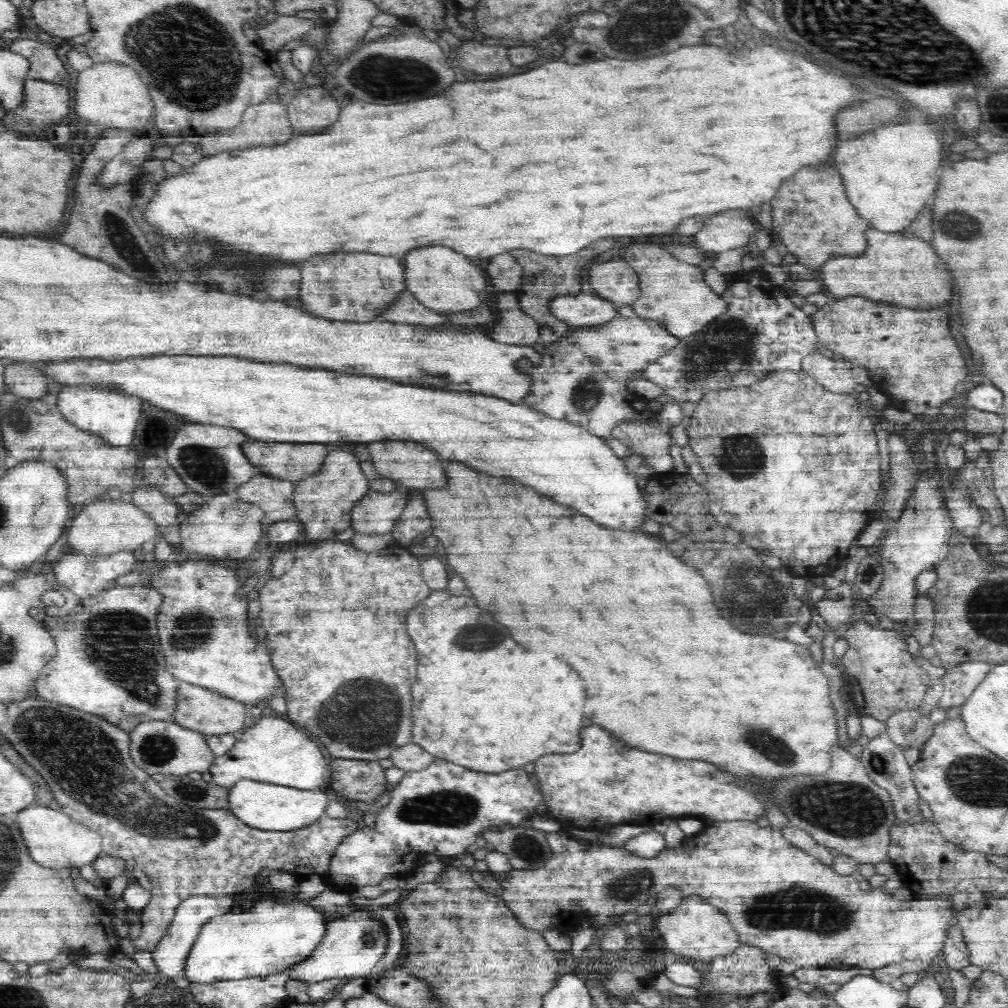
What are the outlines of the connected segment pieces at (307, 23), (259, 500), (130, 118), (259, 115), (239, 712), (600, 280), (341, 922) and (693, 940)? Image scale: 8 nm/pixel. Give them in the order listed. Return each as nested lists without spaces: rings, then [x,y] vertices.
[[[297,15],[279,16],[266,26],[256,30],[261,36],[263,44],[260,46],[265,52],[279,51],[279,47],[292,39],[300,39],[308,30],[316,26],[315,19],[299,18]]]
[[[254,475],[250,480],[240,482],[234,494],[240,500],[255,502],[262,508],[266,523],[292,520],[297,510],[292,502],[293,481],[276,476]]]
[[[119,60],[94,63],[88,69],[82,70],[78,73],[75,90],[75,109],[72,113],[78,112],[76,116],[92,124],[114,128],[144,127],[155,110],[151,94],[148,94],[148,86],[144,84],[140,73],[132,65]]]
[[[266,100],[260,104],[251,104],[244,110],[240,122],[232,129],[218,130],[204,134],[200,144],[204,156],[212,156],[221,152],[257,147],[260,145],[274,145],[276,142],[286,142],[292,138],[292,129],[287,117],[287,107],[280,102]]]
[[[178,679],[176,692],[174,692],[174,708],[170,721],[184,728],[199,732],[204,735],[239,734],[246,722],[246,712],[249,705],[228,698],[209,688],[204,688],[192,682]]]
[[[622,258],[596,264],[590,270],[590,286],[598,296],[619,306],[632,305],[640,296],[641,282],[638,273]]]
[[[364,912],[346,915],[340,919],[332,920],[326,936],[315,952],[305,960],[288,966],[282,973],[288,980],[300,980],[300,982],[322,982],[329,978],[355,979],[372,975],[376,962],[386,949],[386,933],[384,925],[372,919]]]
[[[685,897],[680,906],[669,913],[662,913],[658,919],[657,927],[662,940],[666,943],[666,950],[670,950],[672,954],[690,958],[692,962],[710,964],[714,958],[730,954],[738,946],[741,946],[734,928],[728,924],[726,916],[700,897]]]

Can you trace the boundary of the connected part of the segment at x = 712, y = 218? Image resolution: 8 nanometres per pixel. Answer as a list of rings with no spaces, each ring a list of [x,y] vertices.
[[[722,211],[704,218],[702,228],[694,235],[695,242],[704,252],[724,252],[742,248],[755,233],[753,220],[744,212]]]

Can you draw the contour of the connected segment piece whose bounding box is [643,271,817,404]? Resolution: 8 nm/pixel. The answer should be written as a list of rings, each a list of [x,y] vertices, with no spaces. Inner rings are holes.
[[[764,272],[742,274],[729,284],[723,299],[729,304],[727,313],[704,332],[682,338],[676,348],[644,371],[643,378],[661,386],[677,402],[696,404],[719,388],[748,386],[764,374],[780,370],[802,370],[801,361],[817,350],[810,316],[795,306],[781,287],[773,285]]]

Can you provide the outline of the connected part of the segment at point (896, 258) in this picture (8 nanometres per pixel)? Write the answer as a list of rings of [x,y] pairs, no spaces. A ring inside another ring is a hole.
[[[867,230],[868,252],[856,258],[836,257],[828,260],[820,278],[827,285],[832,299],[846,297],[866,298],[869,301],[886,302],[900,308],[942,308],[952,298],[952,284],[948,266],[936,256],[932,246],[918,238],[904,238],[900,233]]]

